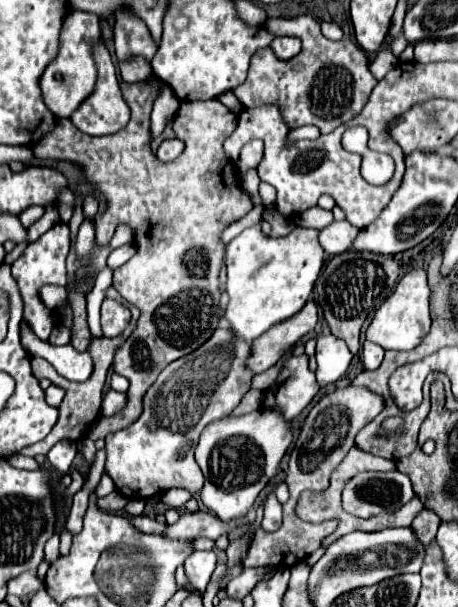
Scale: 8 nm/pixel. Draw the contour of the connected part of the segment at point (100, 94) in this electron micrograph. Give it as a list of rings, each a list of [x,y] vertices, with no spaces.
[[[101,43],[97,47],[97,89],[89,95],[89,101],[85,101],[85,105],[81,105],[81,109],[77,109],[77,113],[73,113],[71,121],[75,123],[75,127],[87,135],[107,135],[107,133],[117,133],[119,129],[123,129],[129,121],[129,107],[121,95],[119,89],[119,81],[115,77],[115,67],[113,61],[109,57],[109,51],[105,49],[105,45]]]

